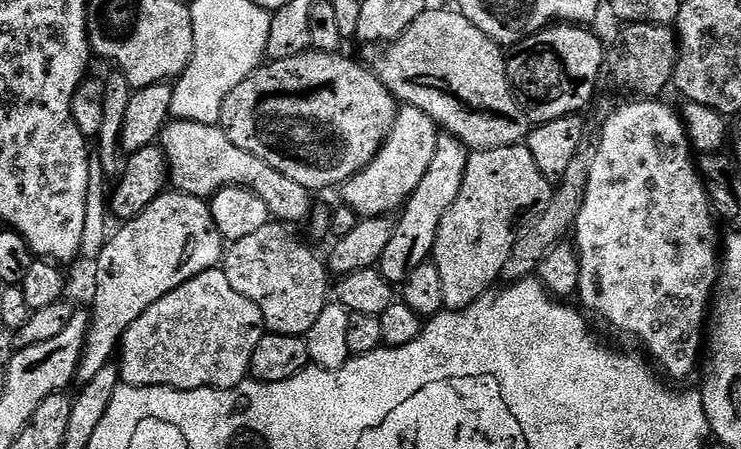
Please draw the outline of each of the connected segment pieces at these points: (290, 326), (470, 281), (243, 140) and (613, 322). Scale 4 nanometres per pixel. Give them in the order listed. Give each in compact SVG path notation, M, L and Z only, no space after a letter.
M270 222L255 234L231 241L224 253L222 270L230 278L230 286L262 310L269 333L307 337L318 314L330 303L330 273L325 261L321 257L319 260L292 232L295 231L291 227Z
M523 143L511 144L505 148L476 150L469 155L466 178L462 178L462 190L458 190L454 206L446 210L446 218L442 218L442 226L438 226L438 238L431 254L431 259L438 266L438 274L442 277L442 298L447 311L463 312L474 301L493 291L495 284L492 283L503 277L518 221L525 215L523 212L535 204L547 204L552 197L553 187L553 181L547 180L542 170L538 170L534 154L530 154L530 150Z
M309 50L298 54L294 58L286 58L282 62L265 63L257 68L254 74L250 74L250 78L246 78L246 82L241 82L240 85L234 86L234 90L230 90L226 102L222 102L222 114L218 121L219 127L223 128L224 133L230 138L230 142L234 142L234 146L238 146L238 150L246 150L250 154L270 162L270 166L274 166L274 170L282 170L282 174L286 174L286 178L294 178L294 182L298 182L298 186L306 186L309 190L332 188L335 184L336 187L343 186L351 176L358 175L378 154L378 150L392 133L392 127L396 121L396 113L398 111L396 97L383 84L379 75L373 69L371 72L366 65L359 64L358 61L351 60L350 57L344 55L340 52Z
M632 98L629 104L618 105L605 118L604 125L600 128L600 141L596 144L596 153L590 156L586 198L582 202L582 210L576 219L574 243L576 253L580 256L578 300L581 300L579 303L582 305L583 311L593 317L595 317L594 315L601 316L616 332L637 336L641 346L648 348L647 355L654 361L655 367L665 377L673 376L673 378L668 378L676 381L686 379L695 368L697 371L702 360L702 345L706 340L706 317L709 315L710 301L716 291L716 282L720 275L722 236L721 233L716 233L718 220L713 213L704 180L700 176L698 160L694 155L692 142L688 138L688 131L684 129L684 117L677 109L675 112L670 105L663 104L662 101L663 99L660 98Z

